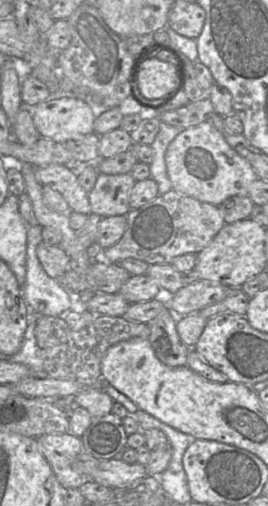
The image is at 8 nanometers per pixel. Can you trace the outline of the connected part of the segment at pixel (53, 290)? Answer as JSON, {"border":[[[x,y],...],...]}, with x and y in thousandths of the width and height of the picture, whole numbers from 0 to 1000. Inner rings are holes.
{"border":[[[134,443],[104,447],[101,453],[101,492],[97,492],[97,557],[86,569],[86,587],[104,605],[146,623],[231,626],[257,613],[276,609],[284,589],[246,573],[220,557],[190,549],[160,532],[138,502],[138,486],[157,474],[157,447]]]}

